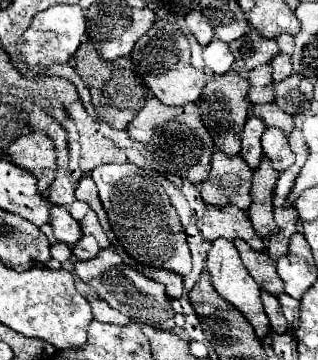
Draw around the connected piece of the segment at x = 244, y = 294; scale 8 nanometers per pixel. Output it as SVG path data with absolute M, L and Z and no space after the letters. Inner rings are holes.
M218 238L218 240L212 242L212 248L210 248L208 258L206 258L204 272L208 272L212 276L212 286L216 288L216 292L220 296L224 296L224 300L228 304L232 304L254 326L254 332L256 332L258 338L264 338L270 332L270 324L268 324L268 316L266 316L264 308L262 308L260 288L254 282L254 278L248 274L248 270L244 268L244 264L240 260L240 254L238 254L236 246L230 240Z

